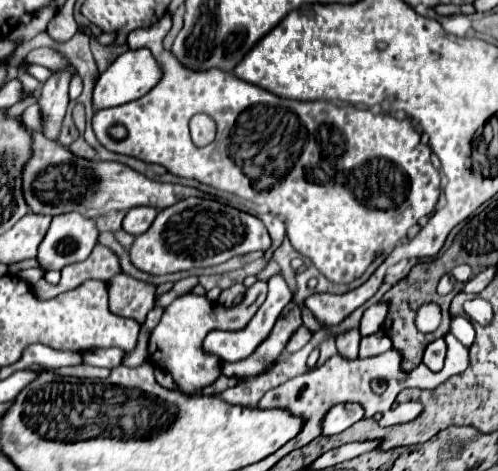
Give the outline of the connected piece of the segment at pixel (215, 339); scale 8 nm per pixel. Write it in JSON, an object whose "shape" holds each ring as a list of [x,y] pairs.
{"shape":[[[281,275],[271,277],[271,281],[269,281],[269,295],[267,295],[265,303],[259,307],[257,315],[249,321],[249,327],[245,327],[245,329],[241,329],[241,331],[210,332],[203,342],[204,351],[217,355],[223,362],[235,363],[241,361],[243,357],[247,357],[249,353],[253,353],[259,343],[263,343],[263,339],[271,333],[271,329],[273,329],[279,313],[281,313],[283,307],[285,307],[287,303],[291,303],[291,301],[293,301],[293,293],[291,293],[291,289],[287,287],[285,279],[283,279]]]}

